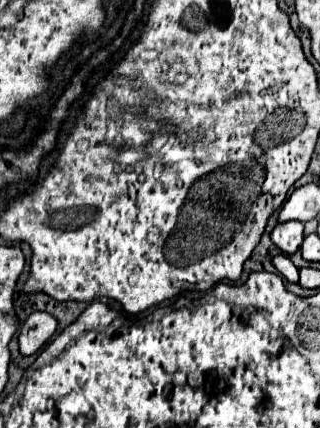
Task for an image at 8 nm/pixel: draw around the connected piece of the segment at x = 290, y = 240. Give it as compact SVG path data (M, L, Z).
M279 223L271 233L271 241L283 251L283 255L293 255L303 241L303 223Z

